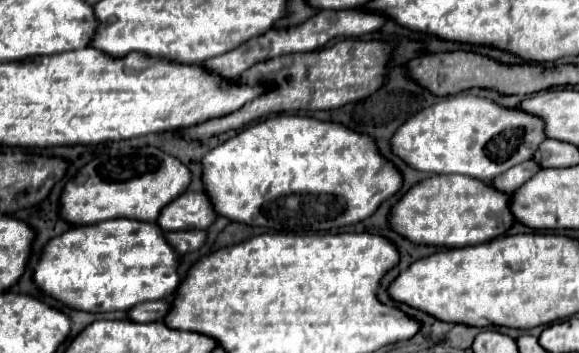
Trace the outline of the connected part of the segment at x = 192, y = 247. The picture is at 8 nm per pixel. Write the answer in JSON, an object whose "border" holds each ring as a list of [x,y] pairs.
{"border":[[[173,231],[173,233],[165,233],[167,241],[175,247],[177,253],[191,253],[191,251],[197,251],[205,245],[207,241],[207,231]]]}

